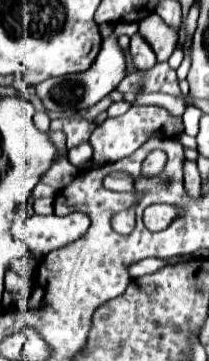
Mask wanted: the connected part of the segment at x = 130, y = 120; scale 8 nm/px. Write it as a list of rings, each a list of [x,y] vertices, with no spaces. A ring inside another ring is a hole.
[[[141,106],[141,108],[131,108],[129,112],[125,112],[123,116],[117,118],[107,118],[103,124],[99,124],[89,142],[93,146],[93,160],[99,164],[109,164],[109,162],[117,162],[129,154],[133,154],[141,144],[145,144],[151,136],[157,138],[173,138],[177,134],[183,132],[183,122],[175,116],[171,116],[165,108],[159,106]]]

